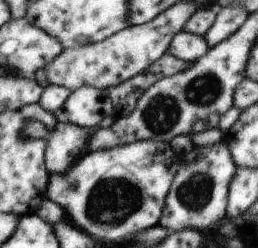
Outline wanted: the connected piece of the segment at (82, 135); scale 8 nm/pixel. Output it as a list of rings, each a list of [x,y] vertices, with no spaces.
[[[24,120],[24,130],[20,130],[20,138],[28,140],[44,140],[48,138],[48,170],[52,174],[66,174],[70,166],[78,162],[84,150],[88,150],[90,132],[76,124],[60,124],[54,128],[46,128],[38,120]]]

